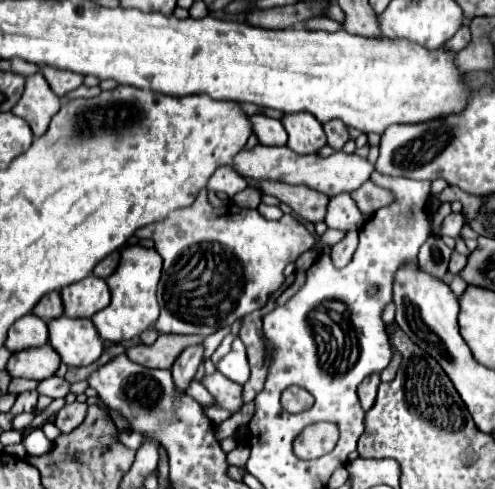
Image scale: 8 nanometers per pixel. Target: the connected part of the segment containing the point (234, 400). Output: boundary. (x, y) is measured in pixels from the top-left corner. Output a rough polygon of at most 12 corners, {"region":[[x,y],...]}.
{"region":[[220,372],[206,374],[202,386],[220,408],[238,412],[240,384]]}

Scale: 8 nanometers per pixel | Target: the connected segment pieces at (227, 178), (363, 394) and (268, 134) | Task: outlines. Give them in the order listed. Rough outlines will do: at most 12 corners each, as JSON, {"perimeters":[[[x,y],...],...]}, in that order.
{"perimeters":[[[220,166],[208,180],[208,192],[230,198],[246,188],[232,166]],[[372,374],[358,388],[360,406],[370,410],[380,376]],[[262,114],[250,116],[260,144],[286,144],[280,120]]]}

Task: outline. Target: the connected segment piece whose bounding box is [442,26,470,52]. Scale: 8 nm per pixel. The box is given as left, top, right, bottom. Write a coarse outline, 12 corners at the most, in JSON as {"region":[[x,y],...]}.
{"region":[[462,26],[442,48],[460,52],[470,42],[470,28]]}

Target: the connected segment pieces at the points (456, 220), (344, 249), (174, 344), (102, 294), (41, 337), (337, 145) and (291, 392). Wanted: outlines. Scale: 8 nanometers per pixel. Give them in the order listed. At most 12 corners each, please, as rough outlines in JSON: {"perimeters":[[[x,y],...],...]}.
{"perimeters":[[[450,214],[444,218],[440,234],[460,236],[464,226],[462,214]],[[358,232],[332,246],[332,262],[348,264],[358,246]],[[162,334],[126,356],[146,368],[172,368],[176,356],[202,336]],[[94,274],[64,286],[70,318],[92,318],[110,302],[106,280]],[[34,314],[16,320],[4,346],[20,352],[48,344],[46,322]],[[340,120],[324,124],[328,144],[334,150],[350,140],[348,128]],[[300,386],[282,392],[282,406],[288,412],[302,412],[314,404]]]}

